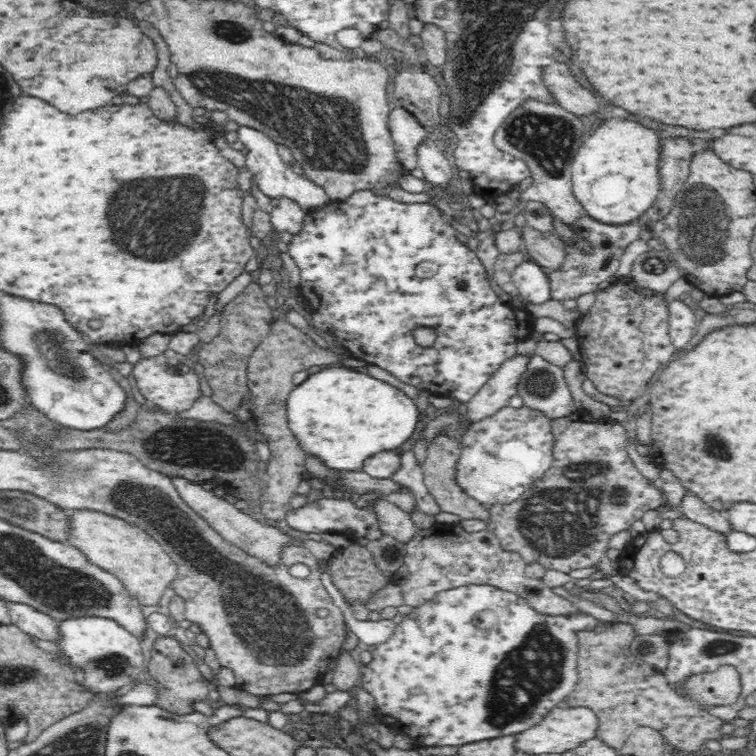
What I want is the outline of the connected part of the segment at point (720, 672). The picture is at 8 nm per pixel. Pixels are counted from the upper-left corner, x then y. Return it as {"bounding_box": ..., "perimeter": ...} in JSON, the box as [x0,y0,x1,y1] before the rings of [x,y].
{"bounding_box":[565,622,740,752],"perimeter":[[[612,622],[600,634],[594,632],[594,629],[579,632],[577,635],[578,688],[574,688],[574,692],[565,698],[566,704],[569,707],[591,708],[600,722],[597,739],[617,751],[624,746],[632,732],[640,727],[657,730],[664,740],[665,748],[674,748],[674,752],[698,752],[705,748],[706,740],[721,738],[720,728],[724,722],[710,714],[709,708],[732,705],[736,702],[740,694],[738,671],[730,665],[723,665],[714,672],[689,675],[678,684],[670,684],[664,670],[656,670],[631,654],[630,645],[636,635],[632,624],[626,622]]]}

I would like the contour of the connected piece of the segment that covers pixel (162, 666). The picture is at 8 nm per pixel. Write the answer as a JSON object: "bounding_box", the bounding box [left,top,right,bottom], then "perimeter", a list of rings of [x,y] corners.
{"bounding_box":[148,636,209,715],"perimeter":[[[162,636],[153,644],[151,655],[148,676],[156,682],[156,704],[180,715],[194,712],[193,703],[203,702],[208,697],[209,689],[208,681],[195,666],[193,658],[181,648],[178,639]]]}

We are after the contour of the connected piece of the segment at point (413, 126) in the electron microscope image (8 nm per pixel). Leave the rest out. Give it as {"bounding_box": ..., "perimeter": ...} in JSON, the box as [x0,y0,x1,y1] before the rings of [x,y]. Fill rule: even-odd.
{"bounding_box":[390,107,429,172],"perimeter":[[[396,107],[390,114],[390,133],[395,143],[398,162],[404,172],[411,172],[417,166],[418,148],[429,139],[426,128],[403,107]]]}

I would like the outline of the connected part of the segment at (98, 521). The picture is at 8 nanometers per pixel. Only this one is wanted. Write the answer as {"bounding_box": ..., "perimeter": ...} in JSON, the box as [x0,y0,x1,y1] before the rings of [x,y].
{"bounding_box":[68,509,178,609],"perimeter":[[[88,509],[71,510],[68,515],[71,520],[69,543],[82,551],[93,565],[118,577],[129,596],[143,609],[156,609],[178,570],[161,544],[145,530],[115,516]]]}

